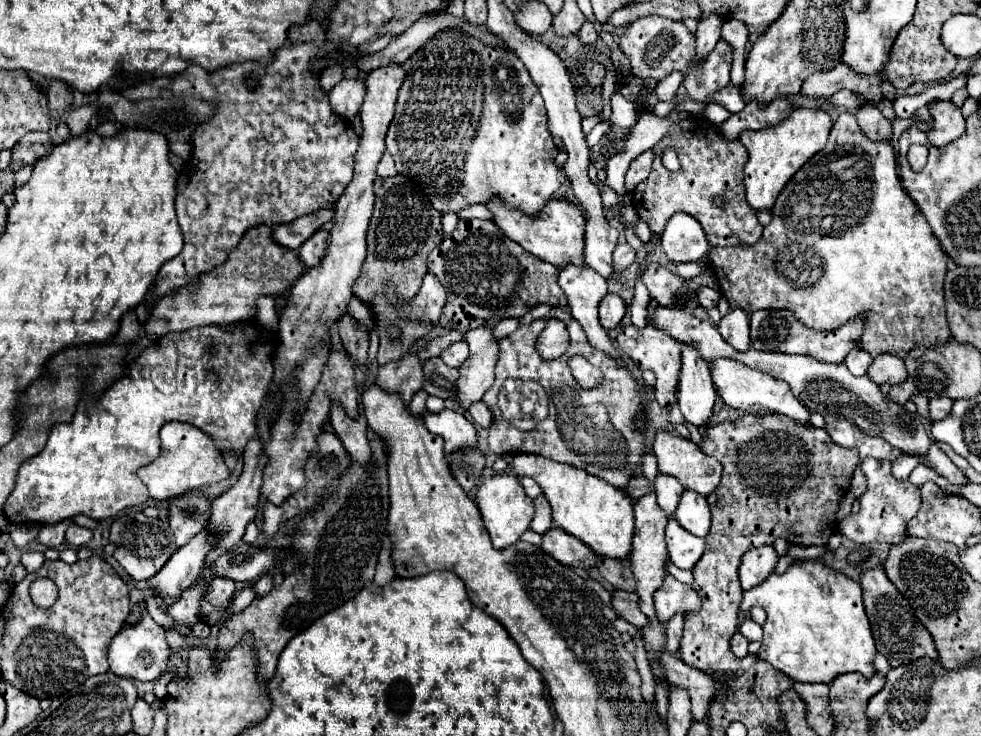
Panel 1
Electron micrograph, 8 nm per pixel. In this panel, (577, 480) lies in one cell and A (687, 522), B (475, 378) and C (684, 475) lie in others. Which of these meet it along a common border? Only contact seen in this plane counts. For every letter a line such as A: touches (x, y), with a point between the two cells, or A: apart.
A: apart
B: apart
C: apart

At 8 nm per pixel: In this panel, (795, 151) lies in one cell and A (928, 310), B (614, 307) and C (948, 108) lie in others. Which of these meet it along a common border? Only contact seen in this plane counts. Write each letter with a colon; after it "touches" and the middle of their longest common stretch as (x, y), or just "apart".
A: touches (802, 165)
B: apart
C: apart

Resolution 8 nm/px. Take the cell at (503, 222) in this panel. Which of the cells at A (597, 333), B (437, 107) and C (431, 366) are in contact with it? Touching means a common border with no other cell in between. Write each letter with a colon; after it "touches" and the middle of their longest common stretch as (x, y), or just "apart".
A: touches (571, 264)
B: touches (518, 210)
C: apart

